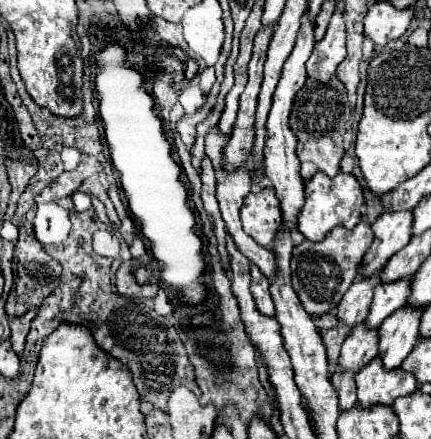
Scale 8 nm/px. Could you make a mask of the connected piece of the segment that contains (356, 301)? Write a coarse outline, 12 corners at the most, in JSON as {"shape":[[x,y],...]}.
{"shape":[[377,271],[357,279],[337,307],[337,319],[355,327],[371,307]]}

